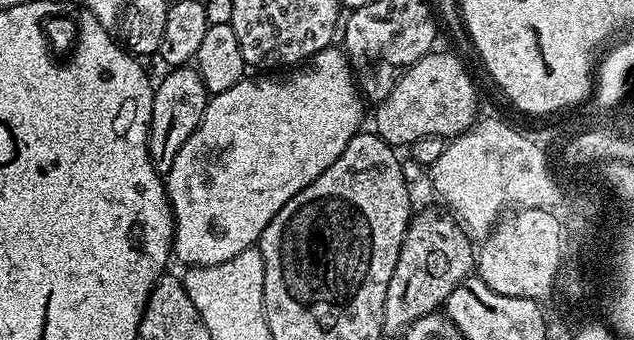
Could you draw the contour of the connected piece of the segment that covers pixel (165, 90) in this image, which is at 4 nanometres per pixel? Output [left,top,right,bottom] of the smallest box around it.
[148,65,210,173]

